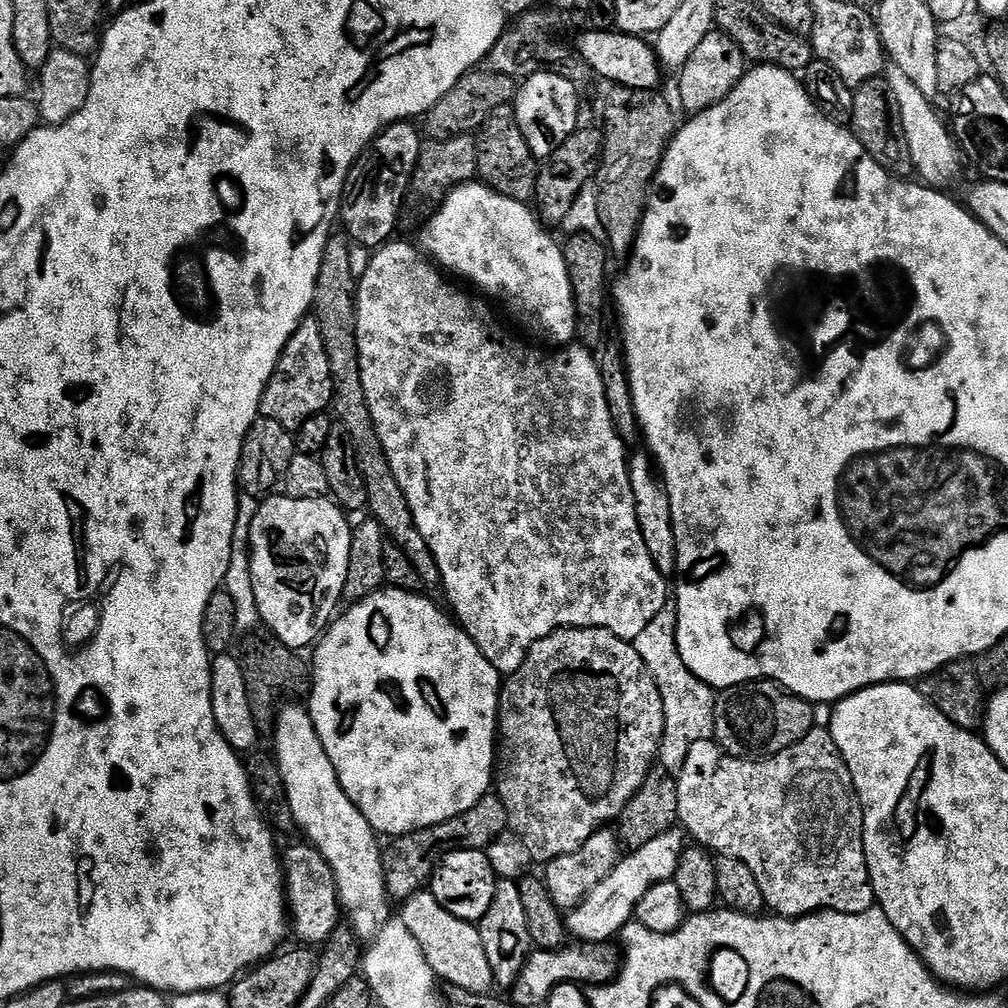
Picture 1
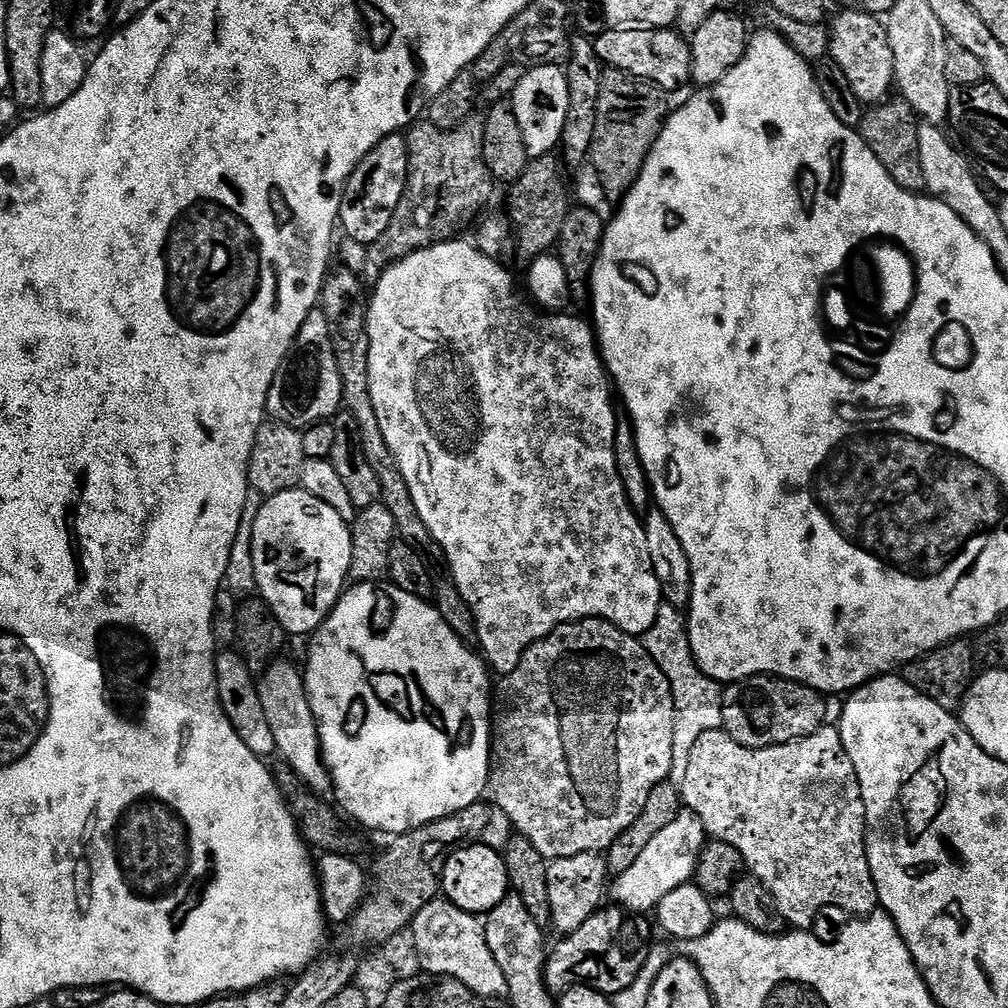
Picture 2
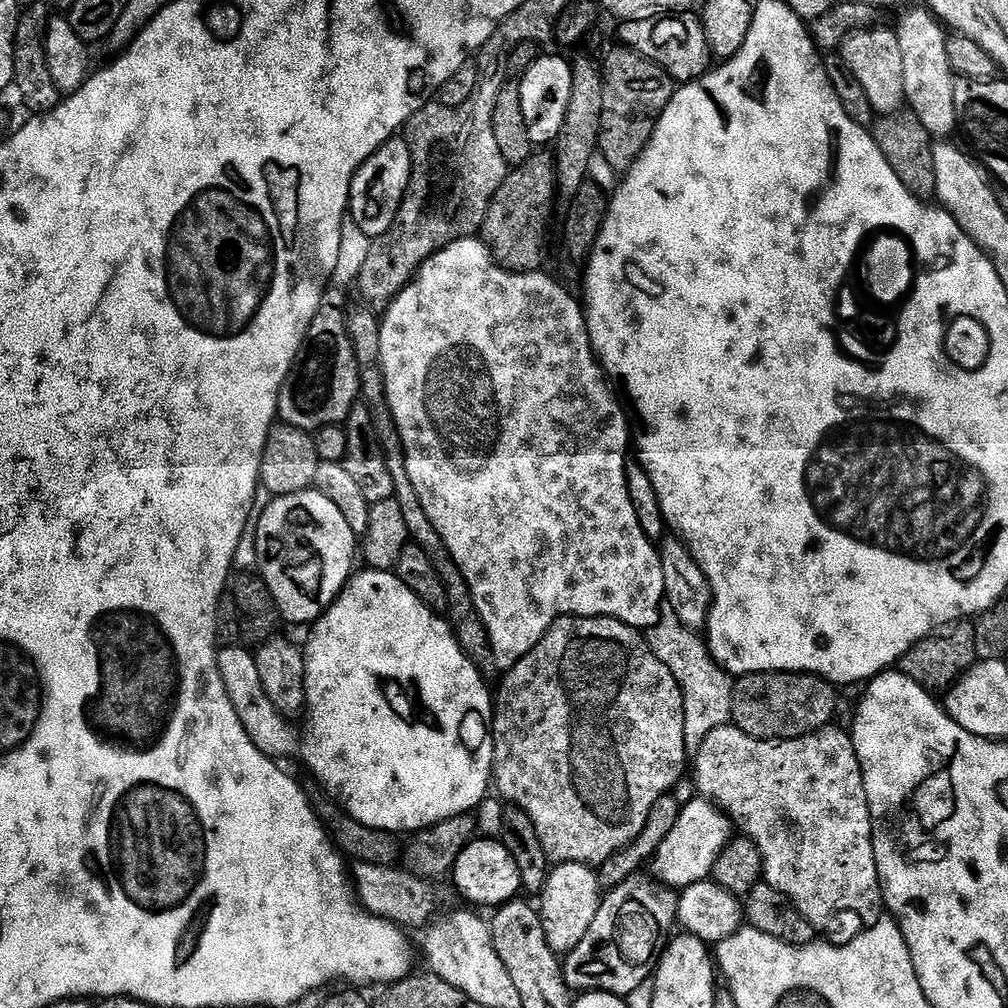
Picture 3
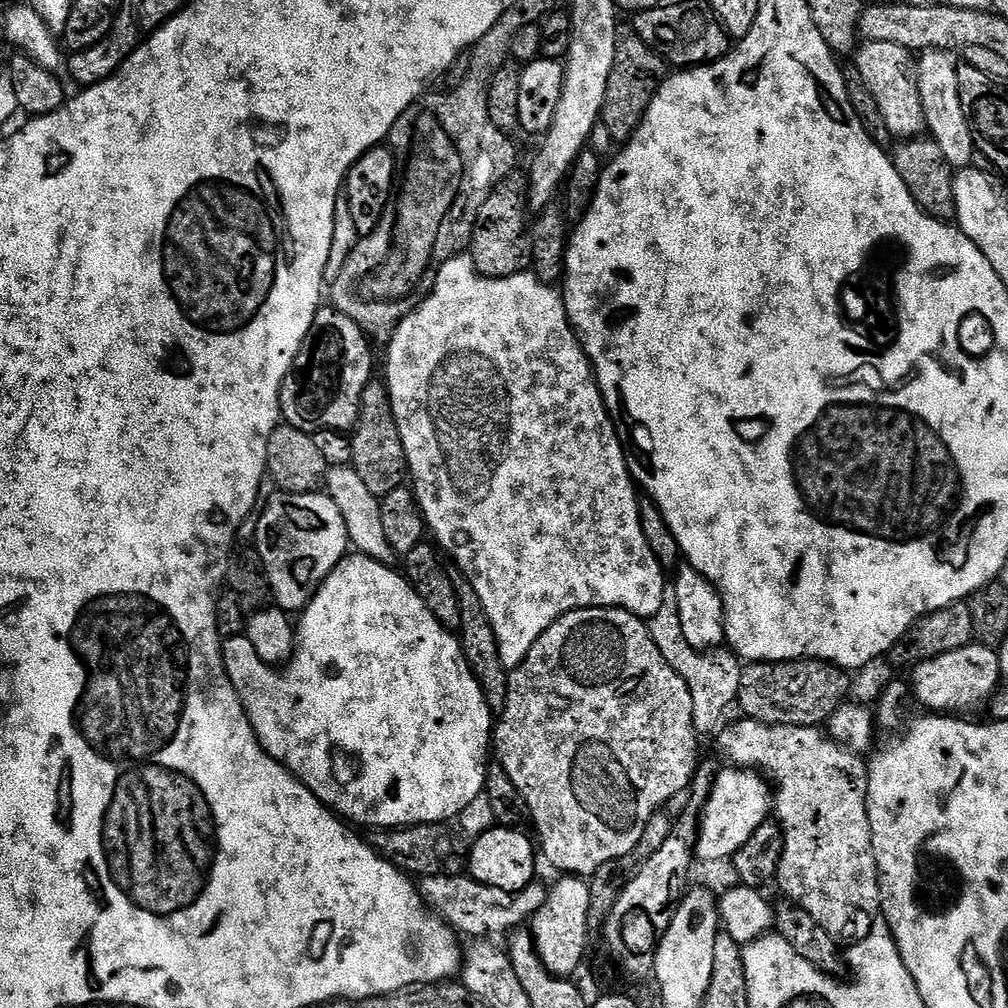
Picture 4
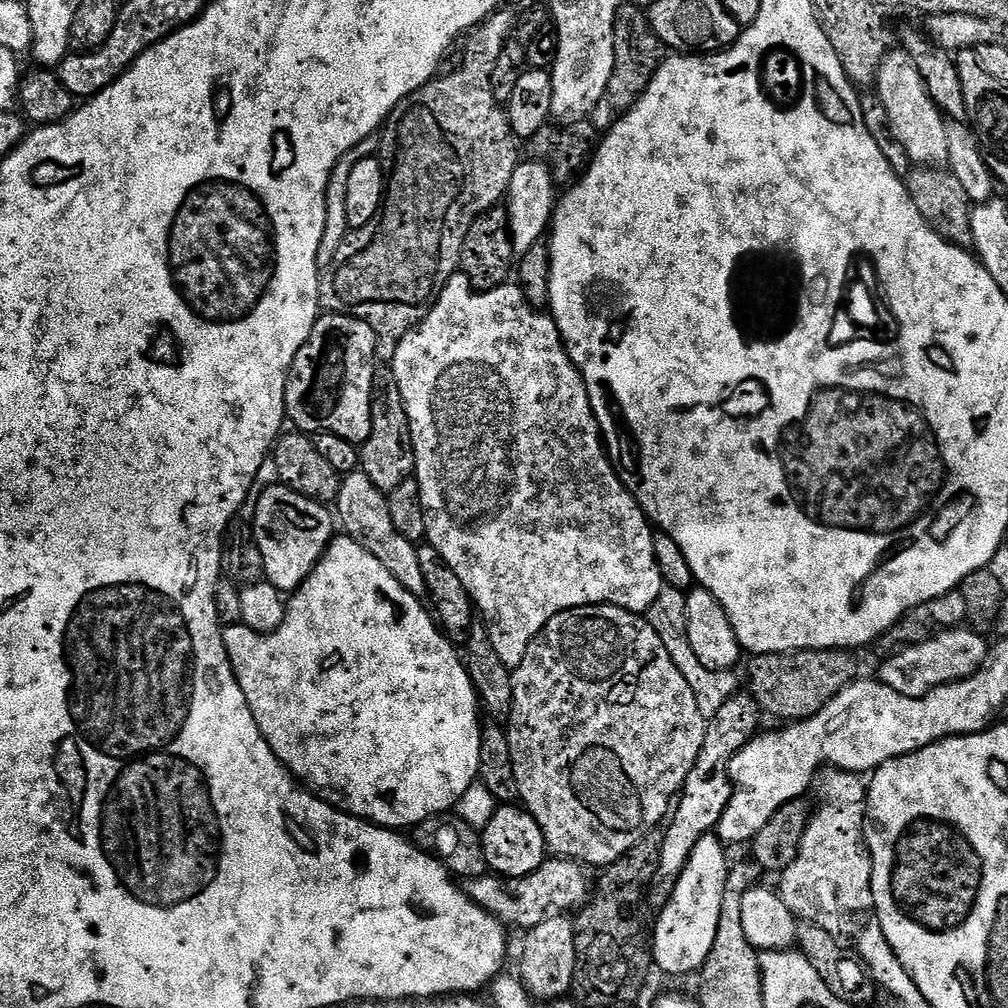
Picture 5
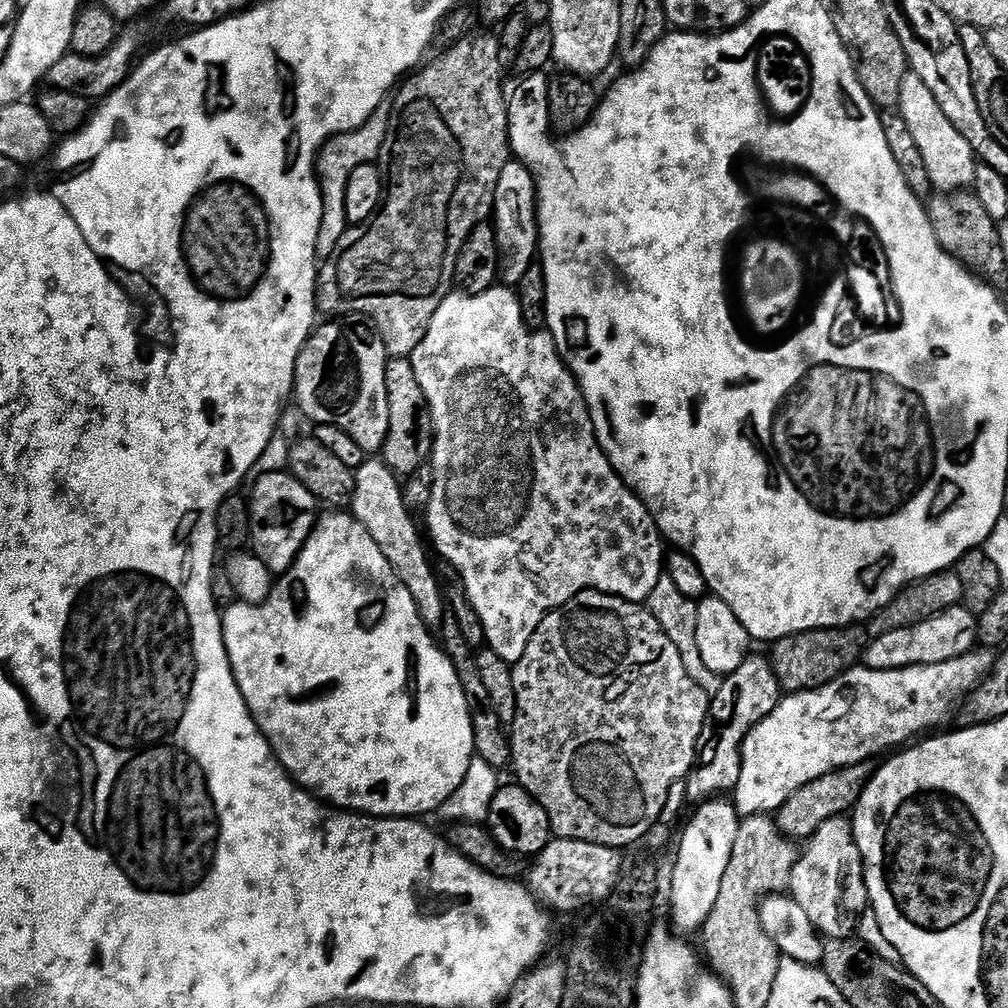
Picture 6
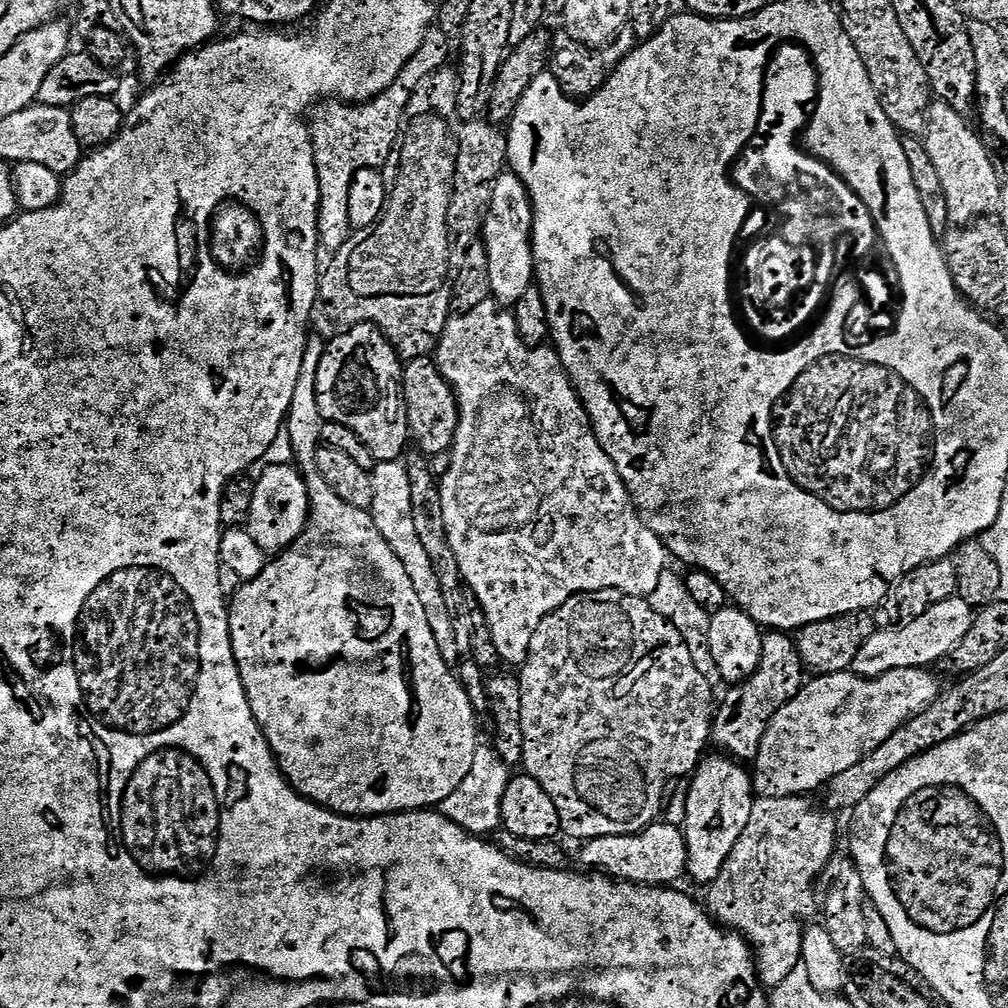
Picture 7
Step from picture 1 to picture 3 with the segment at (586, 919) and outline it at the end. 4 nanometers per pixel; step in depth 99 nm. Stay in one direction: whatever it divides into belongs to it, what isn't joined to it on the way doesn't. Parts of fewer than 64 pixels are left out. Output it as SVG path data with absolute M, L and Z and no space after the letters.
M703 798L695 799L681 807L674 828L658 846L650 864L656 871L656 878L674 890L683 890L709 879L714 862L718 862L722 850L734 836L733 821L716 804Z

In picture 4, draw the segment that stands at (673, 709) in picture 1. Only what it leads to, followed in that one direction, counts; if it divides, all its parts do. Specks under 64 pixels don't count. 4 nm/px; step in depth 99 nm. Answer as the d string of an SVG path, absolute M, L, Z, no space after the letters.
M671 594L665 595L662 610L658 610L658 614L654 614L647 621L647 626L654 638L654 646L662 650L662 658L666 658L666 662L670 662L674 671L688 683L697 733L712 731L715 733L721 727L720 719L723 718L724 711L736 704L739 679L716 680L715 674L712 673L712 664L707 660L709 657L694 646L690 646L690 642L686 642L686 634L682 634L682 622L678 622L678 606Z

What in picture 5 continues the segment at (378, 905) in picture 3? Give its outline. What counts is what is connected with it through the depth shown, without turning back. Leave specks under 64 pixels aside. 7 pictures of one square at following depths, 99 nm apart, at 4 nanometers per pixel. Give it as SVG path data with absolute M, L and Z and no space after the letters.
M563 858L545 859L544 865L538 870L534 870L528 876L516 878L501 878L495 874L485 874L478 877L477 880L467 881L466 891L468 897L472 899L479 908L484 908L490 915L505 925L517 924L522 930L529 930L538 926L539 923L549 916L559 916L561 914L571 913L573 910L581 909L590 899L590 884L588 888L588 876L585 865Z

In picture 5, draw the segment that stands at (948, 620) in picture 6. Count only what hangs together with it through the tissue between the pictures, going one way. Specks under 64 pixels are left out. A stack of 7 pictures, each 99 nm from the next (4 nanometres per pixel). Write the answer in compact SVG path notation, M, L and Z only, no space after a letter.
M961 626L949 628L947 632L938 632L921 644L909 644L887 657L880 668L880 683L890 686L890 690L898 690L898 694L906 694L912 698L925 696L943 684L953 684L956 680L965 680L973 676L984 665L990 651L990 644L981 633L972 631L971 627Z

